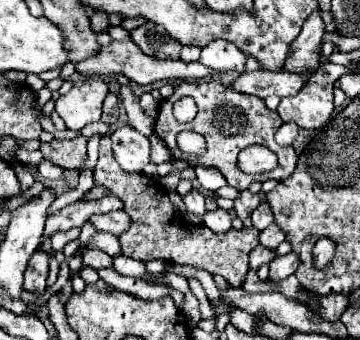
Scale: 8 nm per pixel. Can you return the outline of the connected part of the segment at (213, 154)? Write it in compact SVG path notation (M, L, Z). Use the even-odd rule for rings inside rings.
M184 81L174 89L174 93L168 99L164 99L158 105L158 117L156 117L156 123L154 123L154 135L158 135L166 143L166 147L170 149L174 159L182 159L190 167L214 167L226 177L228 185L244 191L254 181L260 181L260 183L268 181L268 179L284 181L294 171L294 167L296 167L294 147L282 147L282 145L278 145L274 141L274 133L276 133L276 129L280 125L282 125L282 119L278 117L278 113L270 111L260 97L246 97L246 93L238 93L238 91L234 91L230 87L224 87L222 83L216 83L216 81L206 81L206 83L186 83ZM184 95L194 97L194 101L198 105L198 113L190 123L178 123L172 117L174 101L184 97ZM180 131L196 131L196 133L200 133L208 143L208 151L202 157L188 157L184 153L176 153L176 135ZM252 143L264 145L264 147L272 149L278 155L278 167L274 171L264 173L264 175L246 175L246 173L238 171L236 157L238 157L240 149L244 149L244 147L248 147Z

